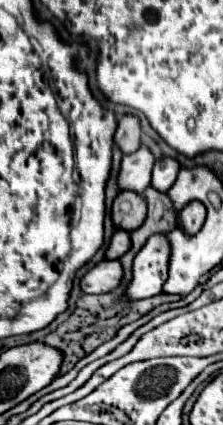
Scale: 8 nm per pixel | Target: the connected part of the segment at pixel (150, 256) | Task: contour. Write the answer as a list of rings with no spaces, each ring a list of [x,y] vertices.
[[[154,234],[148,238],[144,248],[134,258],[132,282],[124,294],[126,300],[152,298],[162,292],[164,280],[168,278],[170,240],[166,234]]]

